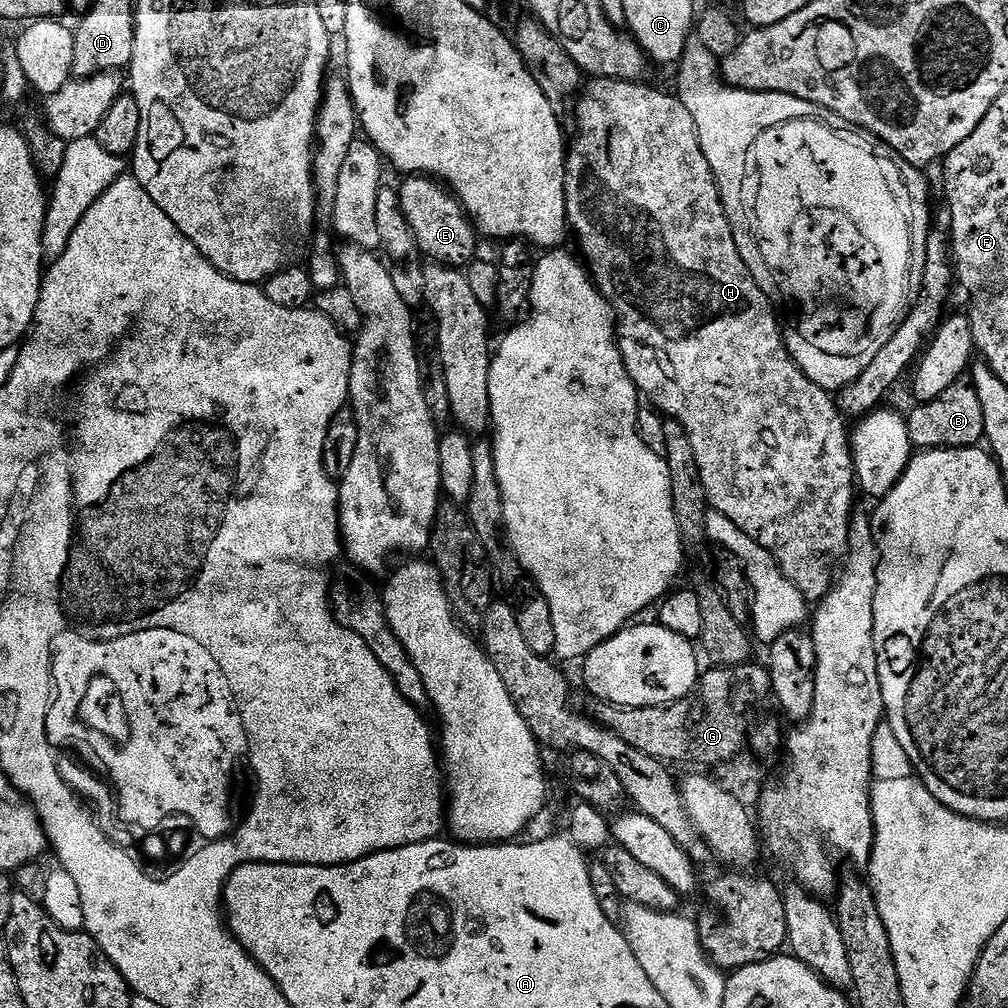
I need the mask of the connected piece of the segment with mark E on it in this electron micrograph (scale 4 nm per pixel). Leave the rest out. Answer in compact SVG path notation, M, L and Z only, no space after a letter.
M408 174L401 180L404 181L398 184L398 191L402 214L413 238L418 242L420 255L450 268L467 269L478 256L478 233L476 225L468 219L464 205L439 179L423 174Z

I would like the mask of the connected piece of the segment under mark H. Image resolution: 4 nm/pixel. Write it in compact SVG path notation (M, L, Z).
M592 78L583 85L575 101L576 133L568 148L568 161L565 164L563 161L562 164L562 212L566 217L567 227L576 231L576 236L580 239L579 255L586 261L590 279L614 313L614 331L618 337L620 353L630 378L636 383L637 393L657 412L669 420L678 421L686 430L690 446L694 446L694 458L698 462L702 486L708 495L711 511L726 514L726 518L730 518L730 522L734 522L734 526L738 526L742 534L754 538L758 546L770 553L784 575L790 578L790 582L794 582L794 586L798 586L805 600L819 602L832 589L838 572L838 561L846 551L848 526L854 511L854 465L850 428L844 425L845 417L837 408L829 389L815 384L811 375L796 363L795 355L788 351L786 335L780 329L775 306L768 301L767 294L752 277L753 269L742 262L742 254L738 254L736 239L716 185L714 170L710 170L710 162L706 154L702 154L694 118L676 94L671 91L659 92L656 88L647 88L640 83L636 80Z

